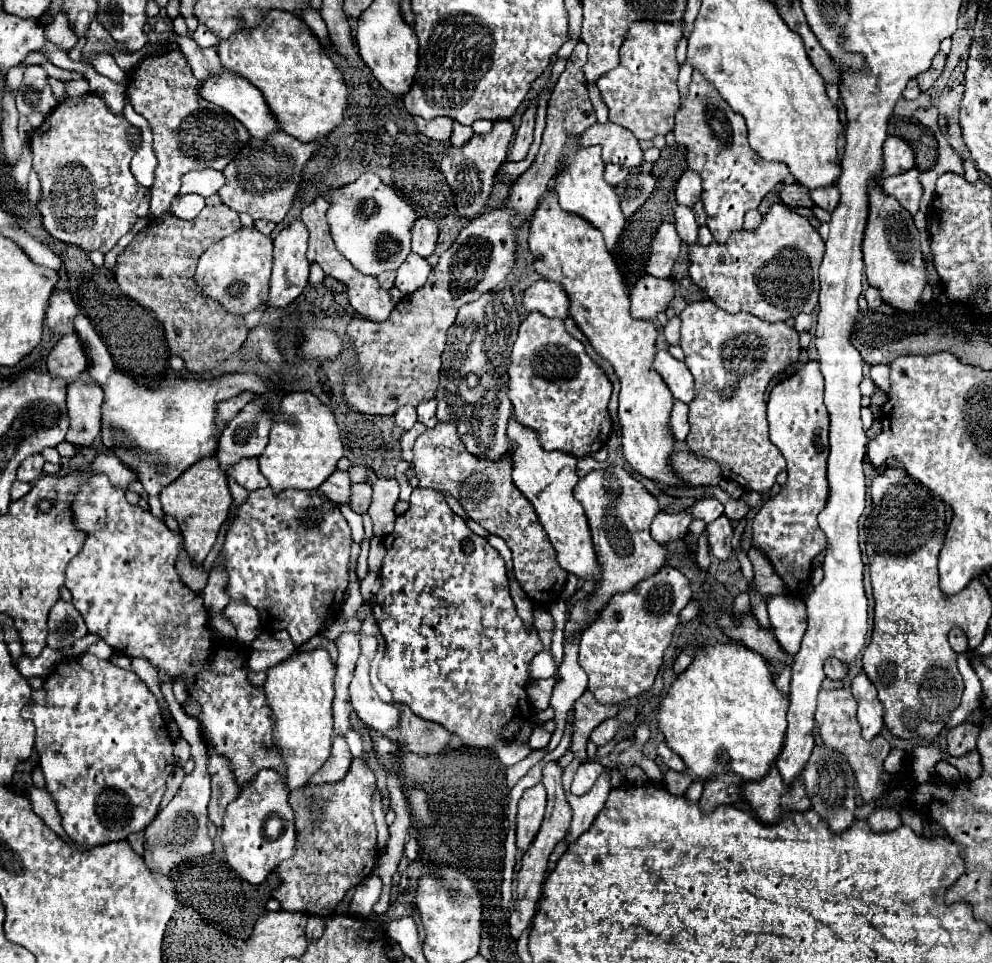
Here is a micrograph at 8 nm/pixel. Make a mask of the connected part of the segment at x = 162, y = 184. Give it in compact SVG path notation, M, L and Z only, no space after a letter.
M169 50L161 56L147 56L143 62L139 62L135 72L129 76L127 96L135 112L141 114L153 130L153 152L157 156L157 168L155 168L153 186L151 186L151 206L149 206L151 218L157 218L159 214L165 214L169 210L171 200L179 192L179 186L181 186L179 178L183 174L191 170L205 170L205 168L223 170L231 162L231 158L251 140L249 132L245 130L245 126L241 126L241 122L237 122L237 118L217 108L215 104L203 100L197 90L199 90L199 80L193 78L193 72L189 70L189 64L181 54L181 50Z

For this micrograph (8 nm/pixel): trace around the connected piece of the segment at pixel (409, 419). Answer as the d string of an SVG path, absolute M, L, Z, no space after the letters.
M405 404L401 406L397 412L395 412L395 424L401 428L401 430L409 430L413 428L413 424L417 422L417 412L411 404Z

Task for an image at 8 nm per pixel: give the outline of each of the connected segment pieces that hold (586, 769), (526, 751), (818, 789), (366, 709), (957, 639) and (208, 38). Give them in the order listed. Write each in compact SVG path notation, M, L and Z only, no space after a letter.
M589 760L589 762L581 764L577 774L575 774L575 780L571 784L571 792L577 794L577 796L589 792L593 788L595 780L601 776L601 772L603 772L603 766L599 762L595 762L595 760Z
M497 740L492 751L497 759L508 767L526 758L530 754L531 748L528 742L523 744L509 742L508 745L505 741Z
M817 744L801 776L805 782L807 794L811 798L813 810L829 822L835 834L841 834L843 830L847 830L849 824L855 820L855 778L849 762L845 762L845 756L837 754L837 750L829 750L825 744Z
M361 628L355 630L355 634L359 636L361 654L357 660L355 676L349 684L351 706L357 712L357 716L363 720L365 726L391 738L391 734L395 734L397 726L399 726L399 710L393 704L383 702L369 682L369 664L371 664L371 658L375 656L377 640L375 640L375 636L365 636L361 632Z
M953 628L949 632L949 642L951 642L951 648L955 652L969 652L969 644L967 644L967 636L961 628Z
M202 24L198 25L198 28L193 33L192 39L203 49L216 46L219 43L219 39Z

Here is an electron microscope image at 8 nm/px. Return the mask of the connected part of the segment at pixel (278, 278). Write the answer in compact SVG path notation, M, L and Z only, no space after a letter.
M297 218L295 222L291 222L291 226L287 226L285 230L279 232L279 236L273 240L273 244L275 244L275 252L273 252L275 258L273 258L273 274L271 274L271 282L269 282L269 298L258 310L244 316L249 329L257 326L266 308L269 306L273 306L273 308L289 306L307 286L309 262L305 258L305 252L307 252L307 228L305 228L305 224Z

